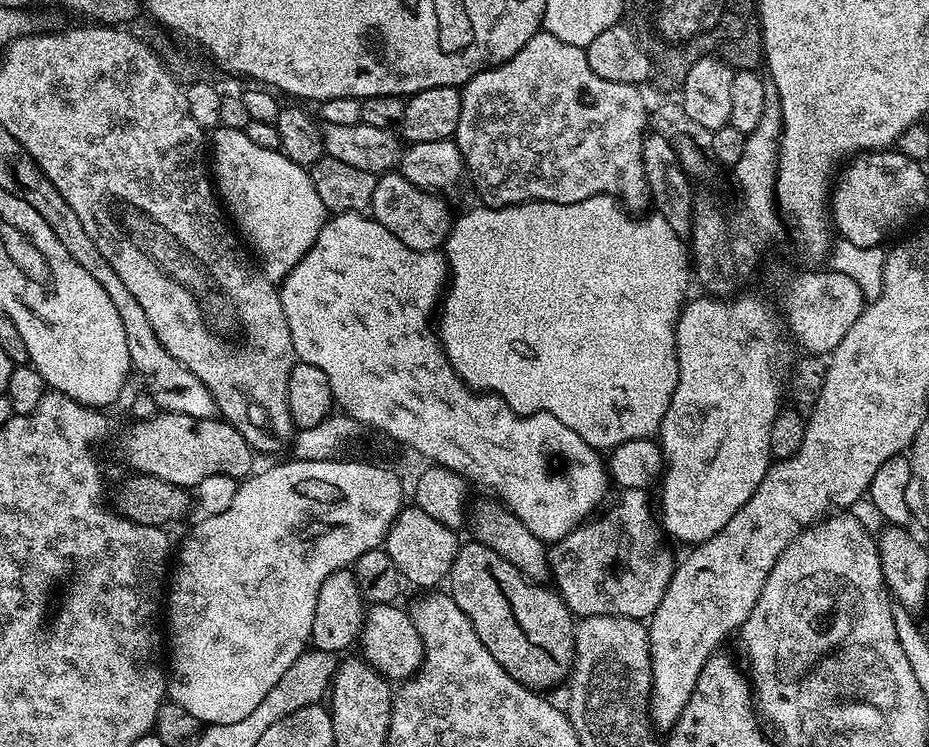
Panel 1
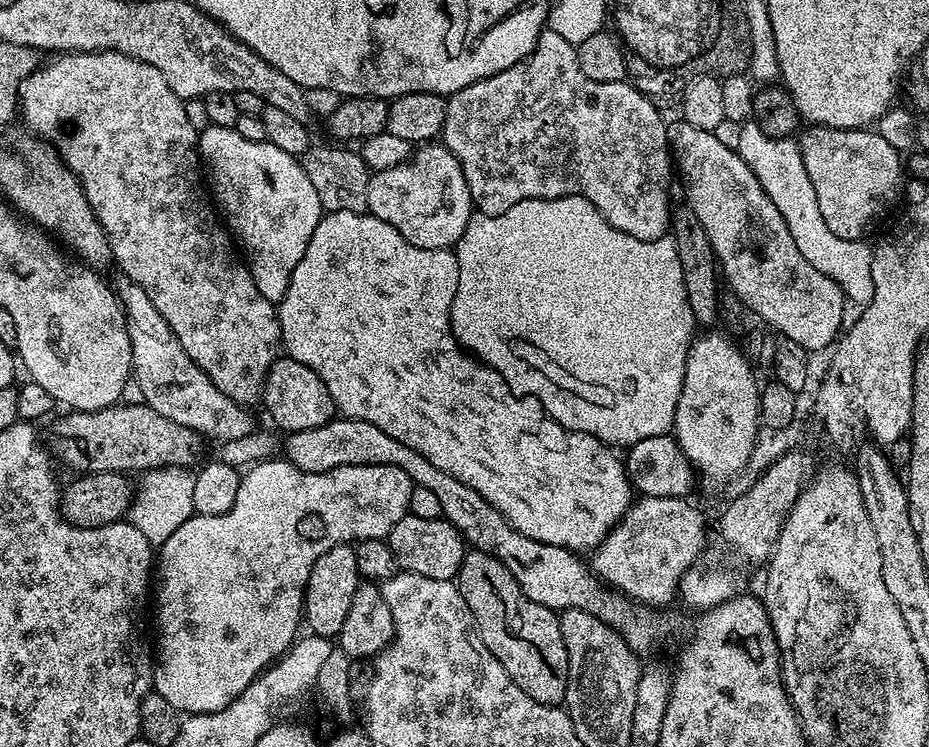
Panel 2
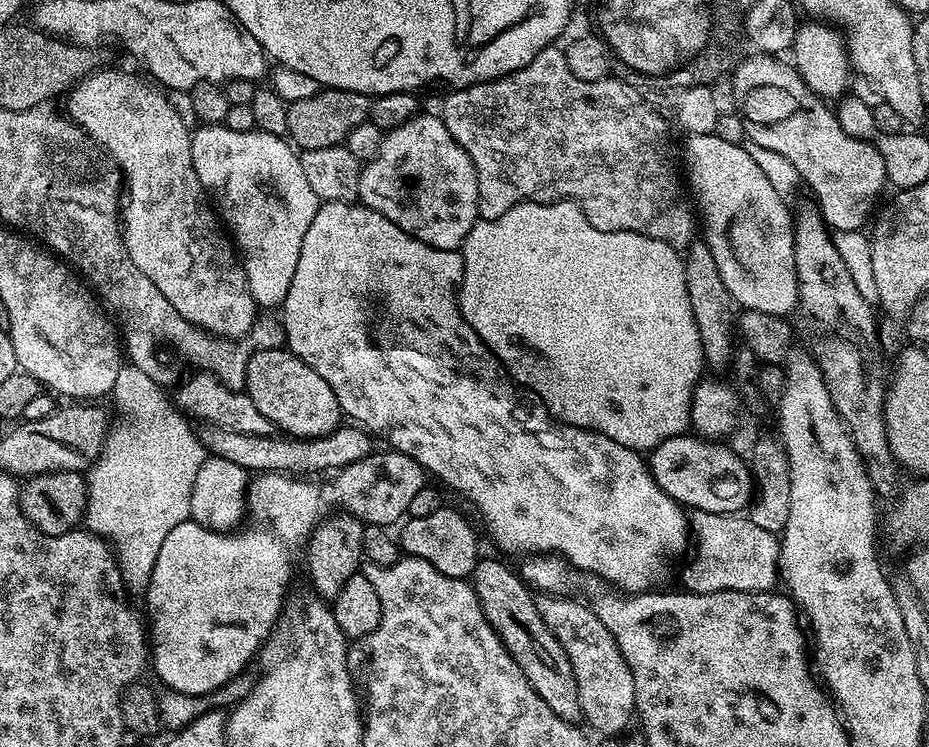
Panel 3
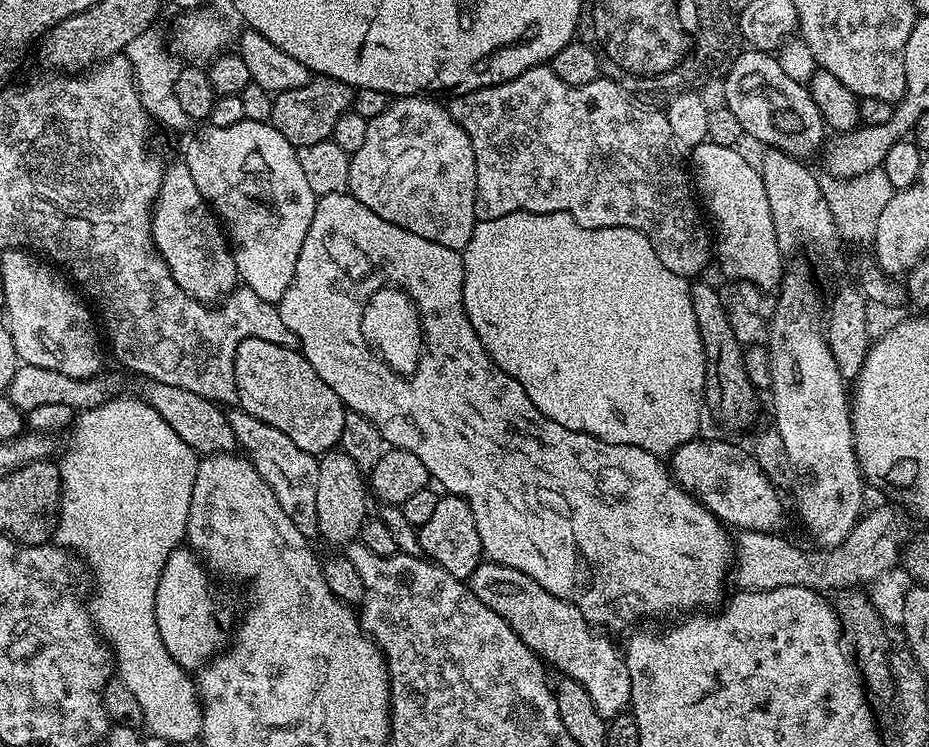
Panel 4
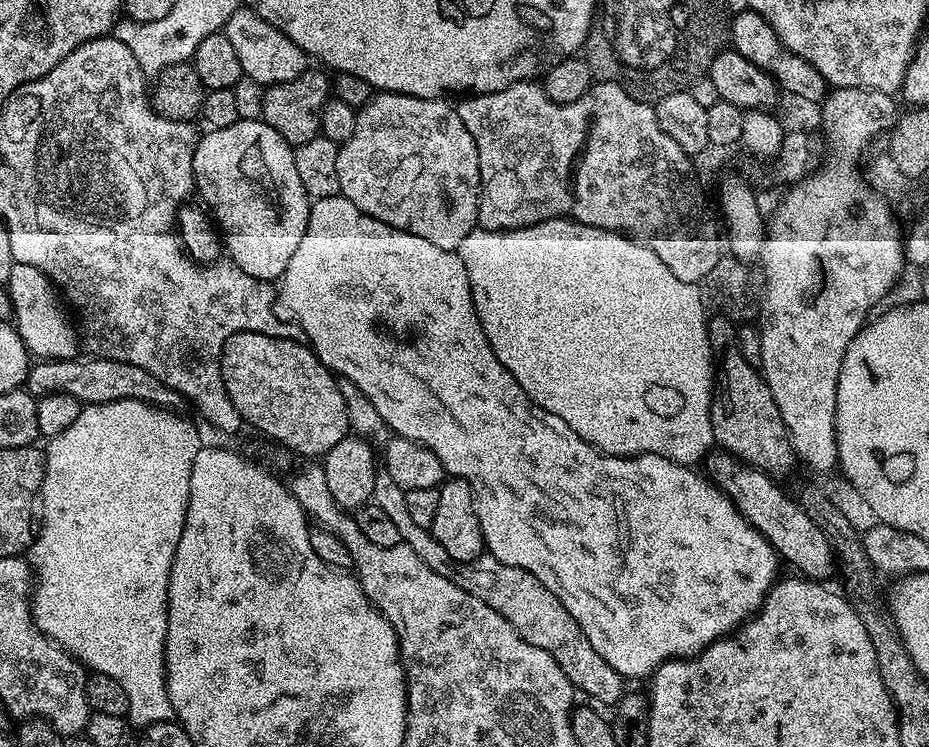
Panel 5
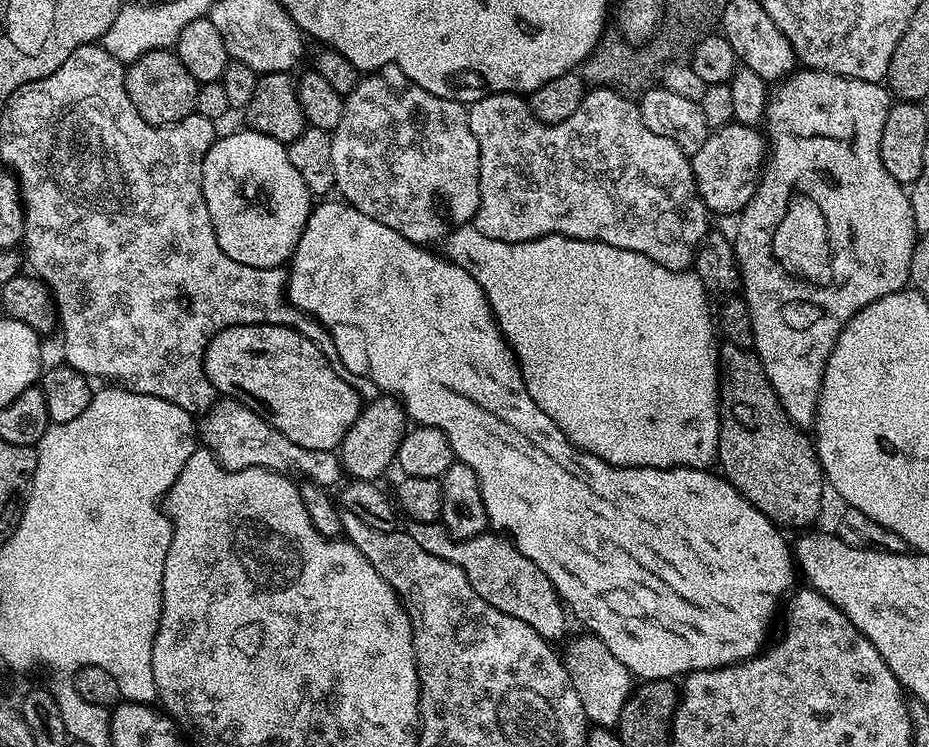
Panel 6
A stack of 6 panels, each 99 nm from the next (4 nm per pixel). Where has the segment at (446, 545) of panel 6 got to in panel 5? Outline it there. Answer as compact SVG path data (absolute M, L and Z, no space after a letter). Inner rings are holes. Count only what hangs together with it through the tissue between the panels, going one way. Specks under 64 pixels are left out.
M378 474L374 478L372 500L394 521L394 526L398 526L401 541L406 546L410 546L410 550L414 550L414 554L418 554L418 558L422 558L422 562L426 562L426 566L434 570L434 574L442 574L450 578L455 584L462 586L462 590L486 602L490 610L498 610L498 614L502 614L502 618L506 618L506 622L510 622L510 626L514 626L514 630L518 630L518 634L526 638L530 646L538 646L546 650L546 654L550 654L554 662L562 666L566 678L570 678L573 689L580 691L581 688L586 695L601 700L601 702L596 701L601 705L614 706L620 701L620 697L626 691L625 677L619 676L614 666L606 663L602 654L598 654L594 646L590 646L582 626L574 622L570 610L562 606L557 596L550 594L550 590L546 590L546 586L542 586L542 582L538 582L534 574L518 566L506 566L506 562L498 562L498 558L493 556L485 554L476 560L471 560L469 564L460 564L452 560L450 554L446 554L446 549L438 546L429 529L418 526L418 522L410 519L410 513L406 511L404 494L398 482L394 482L386 474Z

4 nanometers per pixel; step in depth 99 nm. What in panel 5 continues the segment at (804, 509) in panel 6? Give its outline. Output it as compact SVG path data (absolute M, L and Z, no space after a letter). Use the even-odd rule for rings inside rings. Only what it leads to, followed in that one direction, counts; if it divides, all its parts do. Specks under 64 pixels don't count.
M709 315L708 337L714 373L710 410L713 441L751 468L760 468L769 474L786 471L791 464L797 463L796 453L792 451L788 431L782 422L782 414L778 414L778 402L774 402L770 386L758 369L742 358L742 350L736 345L737 325L726 316Z

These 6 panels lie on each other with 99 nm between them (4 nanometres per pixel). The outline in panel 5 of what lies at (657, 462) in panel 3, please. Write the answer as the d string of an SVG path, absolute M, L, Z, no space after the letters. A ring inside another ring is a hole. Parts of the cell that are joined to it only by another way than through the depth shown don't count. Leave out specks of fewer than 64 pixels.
M716 450L707 457L706 475L717 488L736 503L736 509L762 533L770 543L781 561L793 564L801 577L810 580L827 581L834 568L834 553L828 535L810 520L806 511L802 510L797 501L787 496L773 477L760 468L751 468L743 464L737 456L723 450Z

